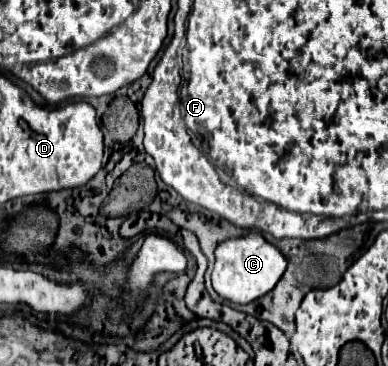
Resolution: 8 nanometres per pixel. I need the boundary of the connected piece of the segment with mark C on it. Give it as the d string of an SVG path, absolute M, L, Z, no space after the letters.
M250 232L242 238L226 240L216 248L212 286L222 298L234 304L250 304L252 300L270 292L280 280L280 276L284 274L284 270L286 270L286 258L272 244L268 244L260 234Z

